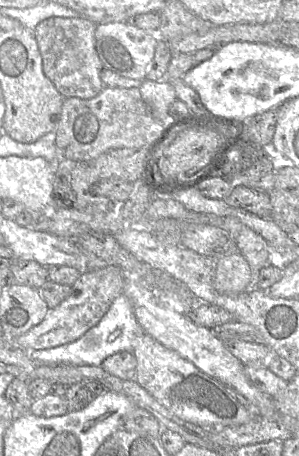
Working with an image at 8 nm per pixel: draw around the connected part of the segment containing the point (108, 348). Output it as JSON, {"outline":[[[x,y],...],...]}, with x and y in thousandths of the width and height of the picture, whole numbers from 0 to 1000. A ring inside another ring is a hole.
{"outline":[[[411,645],[375,662],[341,700],[247,750],[204,759],[100,770],[100,785],[151,798],[338,803],[344,792],[395,772],[441,772],[485,728],[465,713],[438,660]]]}

